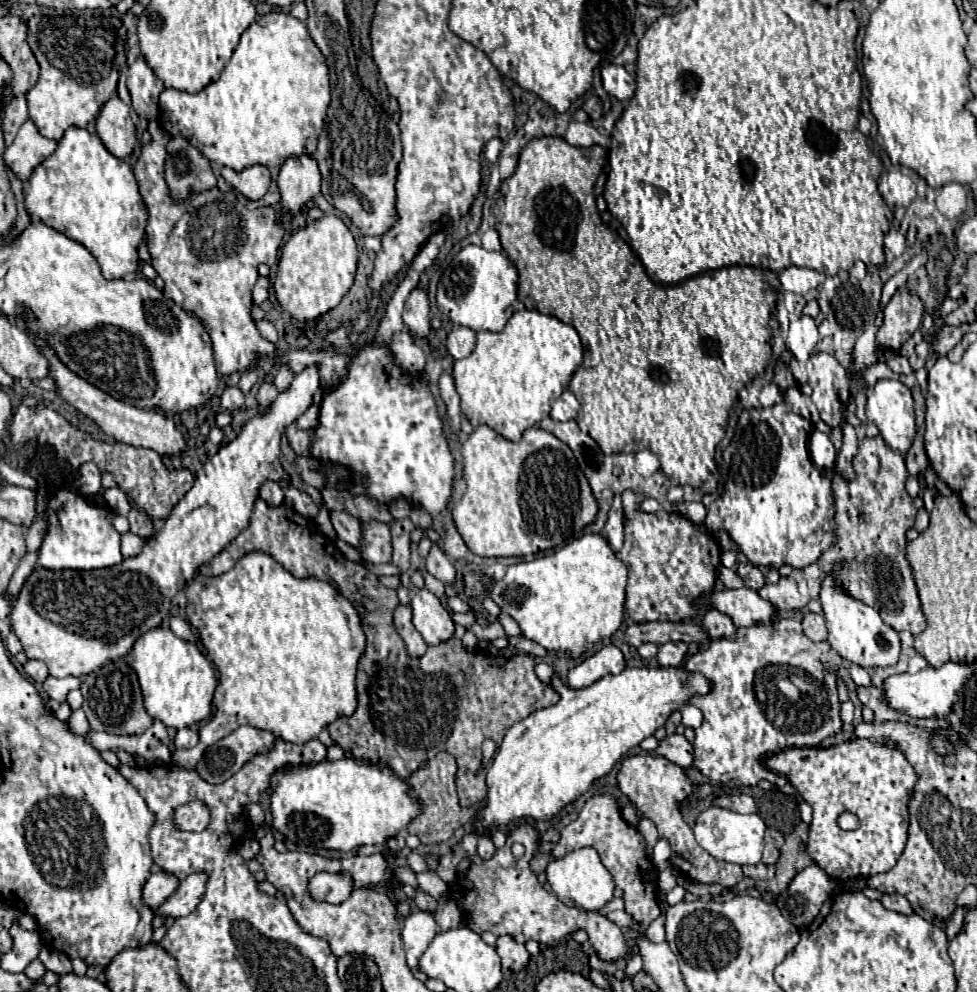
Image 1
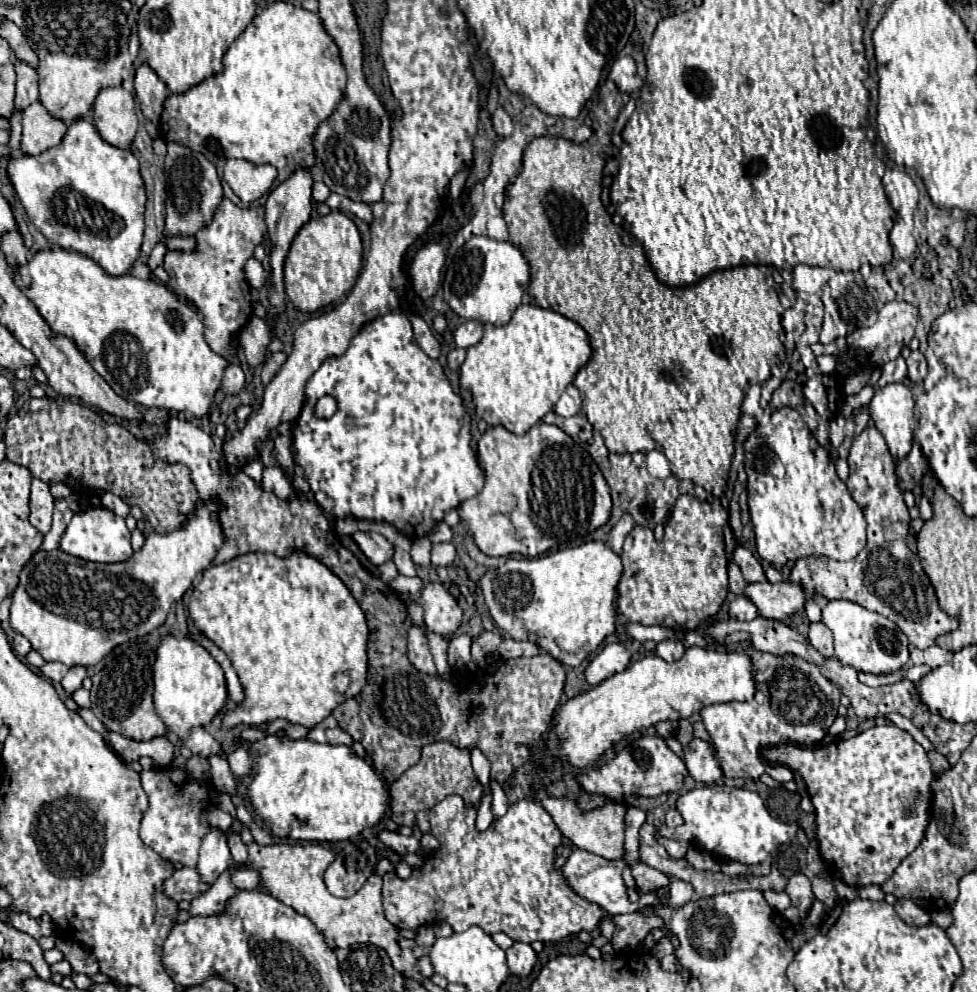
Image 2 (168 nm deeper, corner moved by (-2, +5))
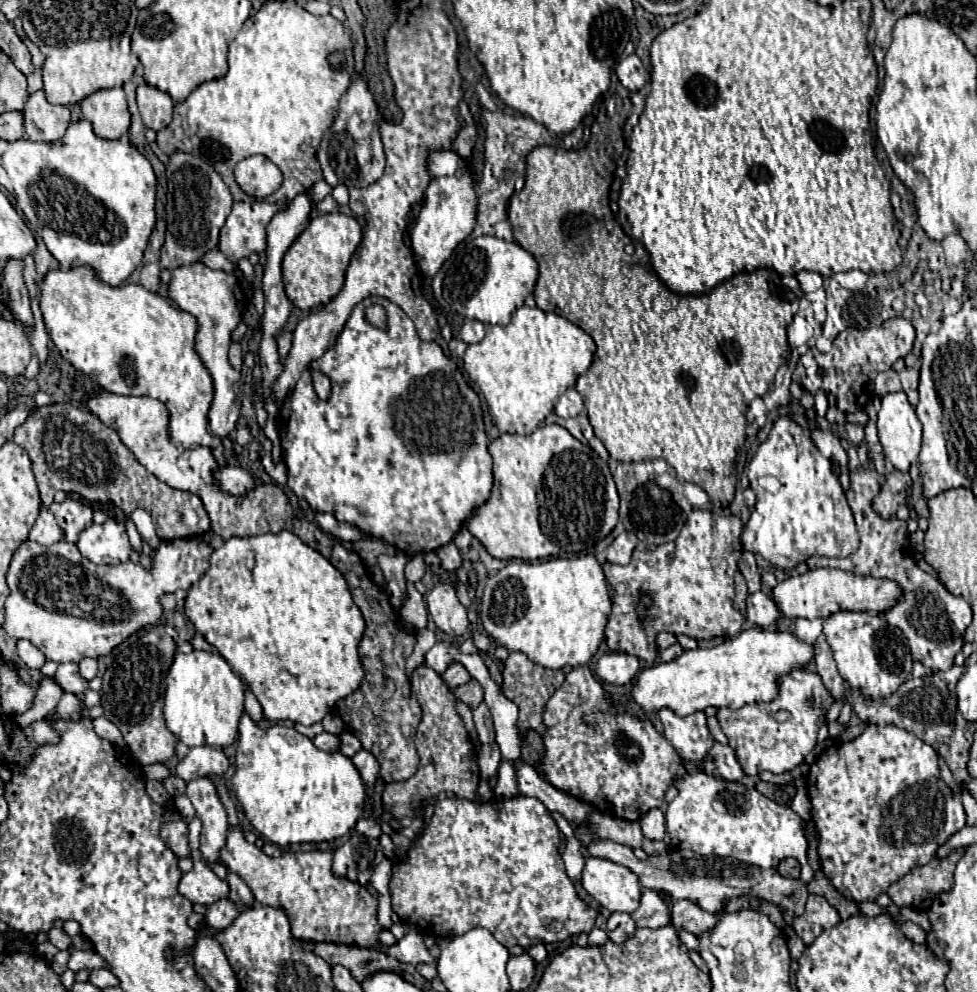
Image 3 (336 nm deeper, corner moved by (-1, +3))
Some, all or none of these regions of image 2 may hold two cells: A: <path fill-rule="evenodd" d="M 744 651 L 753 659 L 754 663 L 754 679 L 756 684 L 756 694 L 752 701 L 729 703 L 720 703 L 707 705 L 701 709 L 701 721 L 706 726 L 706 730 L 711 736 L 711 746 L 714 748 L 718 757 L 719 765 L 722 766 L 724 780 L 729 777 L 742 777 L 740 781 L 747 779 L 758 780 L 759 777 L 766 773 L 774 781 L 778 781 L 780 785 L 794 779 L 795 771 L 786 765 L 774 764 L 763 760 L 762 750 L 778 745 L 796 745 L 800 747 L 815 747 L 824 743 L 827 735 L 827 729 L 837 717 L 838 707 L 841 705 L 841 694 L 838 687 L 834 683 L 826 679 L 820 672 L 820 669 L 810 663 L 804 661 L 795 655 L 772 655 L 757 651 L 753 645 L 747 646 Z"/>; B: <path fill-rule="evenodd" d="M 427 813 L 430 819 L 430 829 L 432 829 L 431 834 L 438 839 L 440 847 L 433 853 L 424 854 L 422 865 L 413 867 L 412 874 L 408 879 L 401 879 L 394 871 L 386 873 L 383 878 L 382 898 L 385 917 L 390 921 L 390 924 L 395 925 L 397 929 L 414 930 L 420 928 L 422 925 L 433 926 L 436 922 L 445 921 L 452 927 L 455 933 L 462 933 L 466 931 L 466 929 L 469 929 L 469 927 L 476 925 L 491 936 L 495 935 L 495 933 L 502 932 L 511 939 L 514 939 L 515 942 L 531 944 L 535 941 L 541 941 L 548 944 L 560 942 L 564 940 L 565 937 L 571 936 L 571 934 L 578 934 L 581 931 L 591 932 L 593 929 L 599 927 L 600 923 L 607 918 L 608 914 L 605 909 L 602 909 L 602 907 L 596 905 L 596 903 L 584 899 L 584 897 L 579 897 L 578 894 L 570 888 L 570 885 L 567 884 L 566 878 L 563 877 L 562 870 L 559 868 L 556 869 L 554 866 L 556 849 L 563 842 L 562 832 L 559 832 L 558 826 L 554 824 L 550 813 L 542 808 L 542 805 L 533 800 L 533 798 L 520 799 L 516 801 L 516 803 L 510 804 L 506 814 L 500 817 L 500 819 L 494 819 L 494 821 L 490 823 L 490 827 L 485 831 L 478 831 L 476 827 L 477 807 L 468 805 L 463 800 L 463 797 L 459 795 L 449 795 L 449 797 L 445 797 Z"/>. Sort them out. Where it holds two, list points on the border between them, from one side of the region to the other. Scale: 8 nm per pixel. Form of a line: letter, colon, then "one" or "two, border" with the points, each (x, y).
A: one
B: one

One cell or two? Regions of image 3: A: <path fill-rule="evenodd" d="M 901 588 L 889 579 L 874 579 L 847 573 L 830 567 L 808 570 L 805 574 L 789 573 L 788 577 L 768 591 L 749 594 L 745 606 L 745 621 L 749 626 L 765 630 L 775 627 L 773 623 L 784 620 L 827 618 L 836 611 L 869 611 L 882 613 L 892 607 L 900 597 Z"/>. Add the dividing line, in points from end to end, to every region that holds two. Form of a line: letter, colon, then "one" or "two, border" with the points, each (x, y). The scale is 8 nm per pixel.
A: two, border (767, 591), (767, 594), (776, 605), (781, 618)

